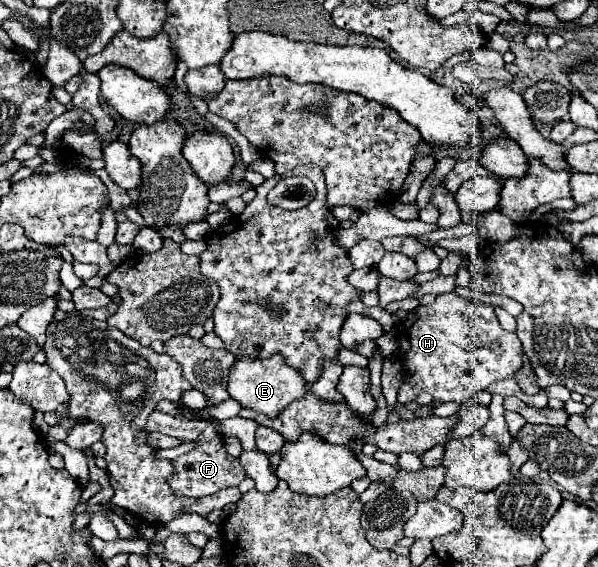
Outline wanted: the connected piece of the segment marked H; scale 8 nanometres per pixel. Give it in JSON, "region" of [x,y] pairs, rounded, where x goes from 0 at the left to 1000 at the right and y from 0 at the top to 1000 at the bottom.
{"region":[[[761,515],[731,522],[731,529],[727,529],[721,540],[697,540],[694,547],[687,547],[687,550],[684,550],[684,568],[677,568],[674,578],[677,578],[677,589],[667,596],[667,638],[674,642],[674,677],[671,677],[671,684],[667,684],[664,709],[677,720],[677,713],[694,709],[701,695],[714,691],[714,695],[721,695],[724,705],[731,705],[731,709],[764,709],[764,713],[768,713],[768,723],[764,723],[764,730],[768,730],[768,748],[761,748],[761,769],[754,769],[754,776],[761,776],[761,772],[778,772],[778,769],[788,769],[794,758],[804,758],[804,755],[814,748],[814,741],[818,741],[818,720],[794,713],[794,709],[791,709],[791,698],[794,698],[798,691],[804,691],[808,684],[821,681],[824,674],[838,674],[838,670],[848,670],[848,667],[861,667],[861,660],[871,653],[871,607],[868,607],[865,589],[861,589],[861,586],[848,586],[848,582],[841,582],[841,578],[834,575],[831,557],[828,557],[821,536],[801,536],[801,533],[791,533],[791,529],[778,526],[778,522],[764,522]]]}

